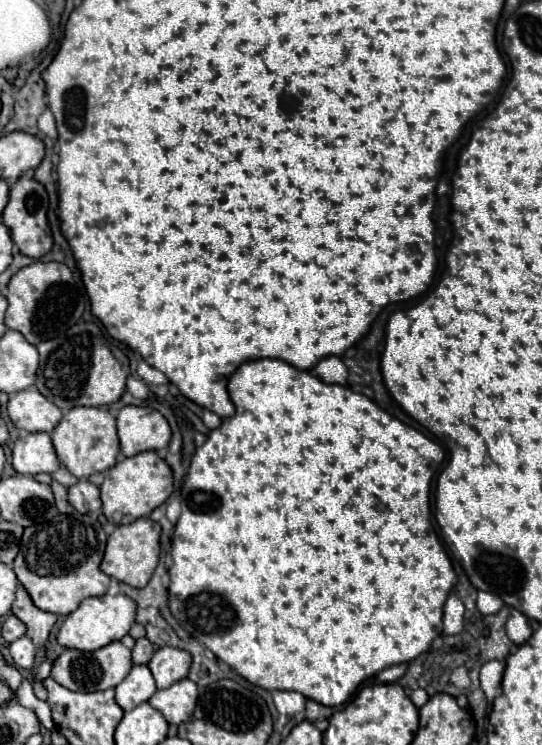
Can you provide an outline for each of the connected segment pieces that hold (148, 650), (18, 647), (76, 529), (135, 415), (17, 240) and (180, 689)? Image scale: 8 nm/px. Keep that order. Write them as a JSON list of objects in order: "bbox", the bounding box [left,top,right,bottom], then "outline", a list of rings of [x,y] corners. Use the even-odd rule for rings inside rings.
[{"bbox":[132,637,154,665],"outline":[[[142,637],[142,639],[136,641],[136,645],[134,645],[134,649],[132,649],[132,661],[134,661],[136,665],[146,665],[146,663],[150,661],[152,653],[154,653],[152,643],[150,643],[146,637]]]},{"bbox":[8,637,36,669],"outline":[[[20,637],[16,641],[10,643],[8,647],[14,663],[18,667],[24,667],[24,669],[30,669],[34,665],[34,657],[36,657],[36,647],[32,645],[32,641],[28,641],[28,637]]]},{"bbox":[12,515,110,615],"outline":[[[58,515],[54,521],[44,525],[30,525],[24,529],[20,541],[20,553],[12,563],[14,573],[18,573],[18,581],[34,601],[34,605],[42,611],[50,611],[54,615],[68,615],[76,605],[80,605],[86,597],[100,597],[106,593],[110,577],[100,571],[100,561],[104,557],[106,533],[98,521],[82,519],[88,515]]]},{"bbox":[118,405,172,457],"outline":[[[128,405],[118,413],[118,439],[126,457],[142,451],[160,451],[168,447],[172,431],[168,421],[152,407]]]},{"bbox":[2,177,52,259],"outline":[[[20,177],[16,183],[10,185],[10,199],[2,213],[2,223],[10,229],[10,237],[14,245],[26,257],[40,259],[52,249],[52,235],[50,235],[48,221],[46,221],[46,209],[48,209],[48,195],[36,179]]]},{"bbox":[148,679,198,725],"outline":[[[182,679],[168,689],[156,691],[148,703],[154,709],[158,709],[168,723],[178,725],[178,723],[184,723],[192,717],[192,711],[196,707],[196,699],[198,699],[196,683],[190,679]]]}]

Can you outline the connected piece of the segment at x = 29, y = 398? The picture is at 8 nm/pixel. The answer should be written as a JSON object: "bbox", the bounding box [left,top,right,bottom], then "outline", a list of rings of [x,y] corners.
{"bbox":[8,389,62,433],"outline":[[[24,389],[10,395],[8,401],[8,417],[10,421],[24,431],[44,431],[52,433],[52,429],[62,419],[62,413],[52,401],[48,401],[38,389]]]}

